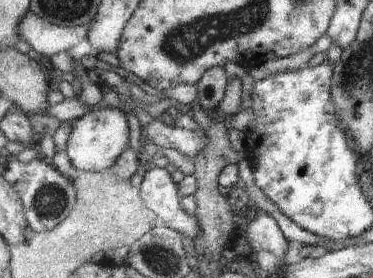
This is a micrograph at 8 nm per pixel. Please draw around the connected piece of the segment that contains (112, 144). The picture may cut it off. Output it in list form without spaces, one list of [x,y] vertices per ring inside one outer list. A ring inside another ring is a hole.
[[[107,105],[86,113],[72,127],[65,151],[74,169],[91,173],[106,171],[118,162],[118,157],[130,145],[130,123],[126,115]]]

